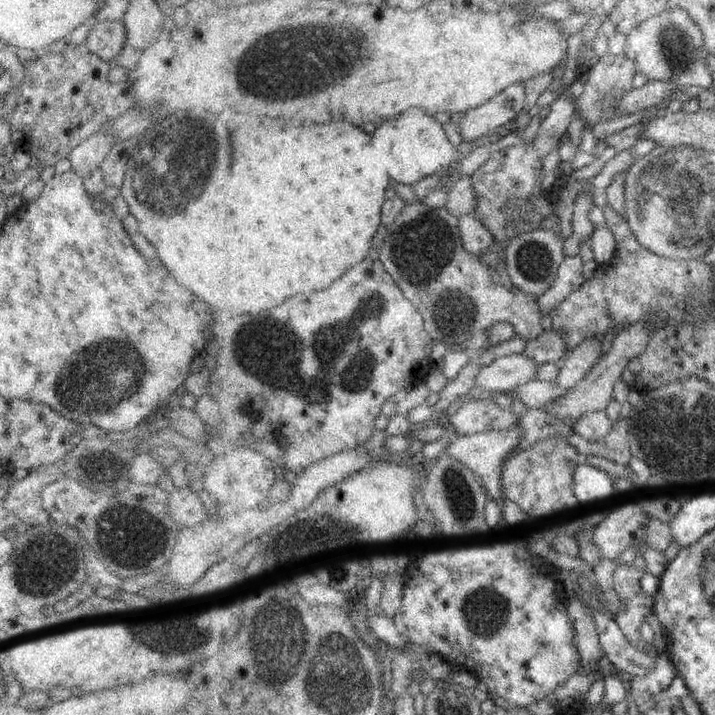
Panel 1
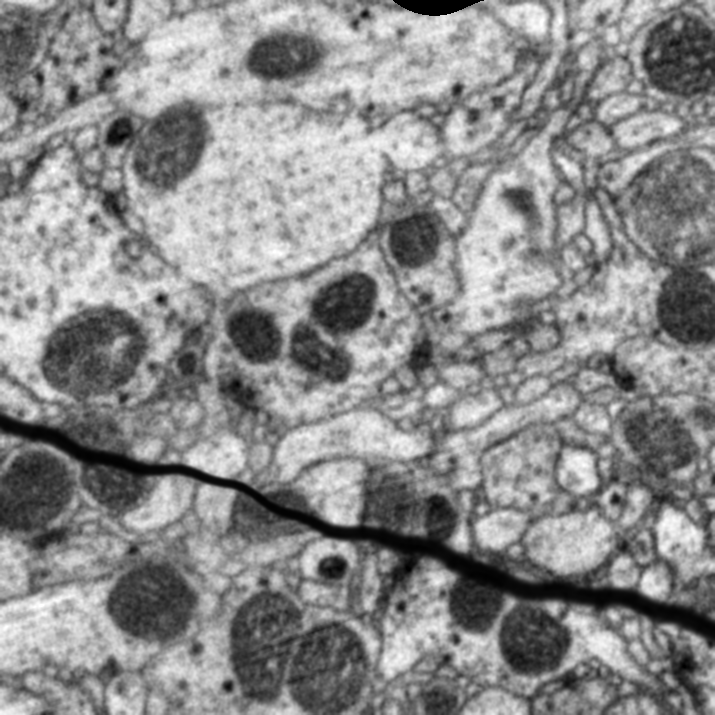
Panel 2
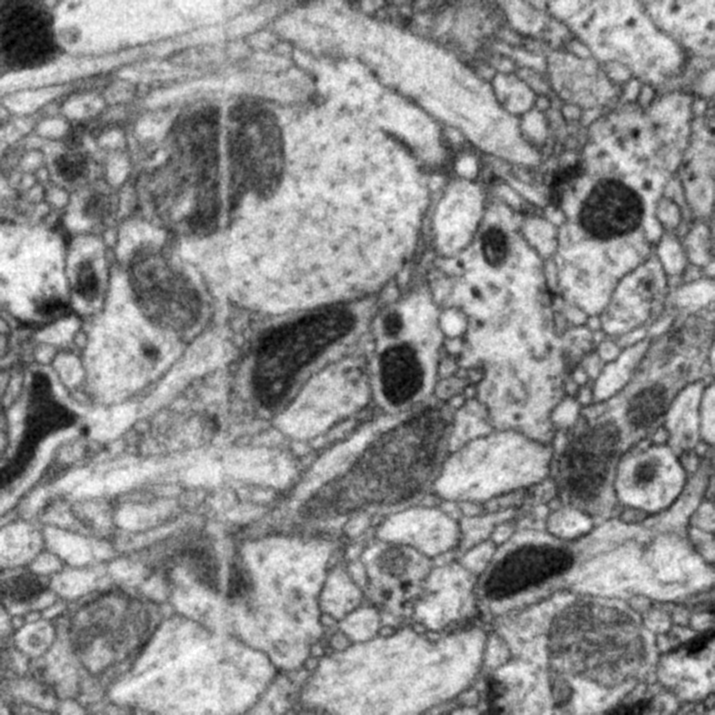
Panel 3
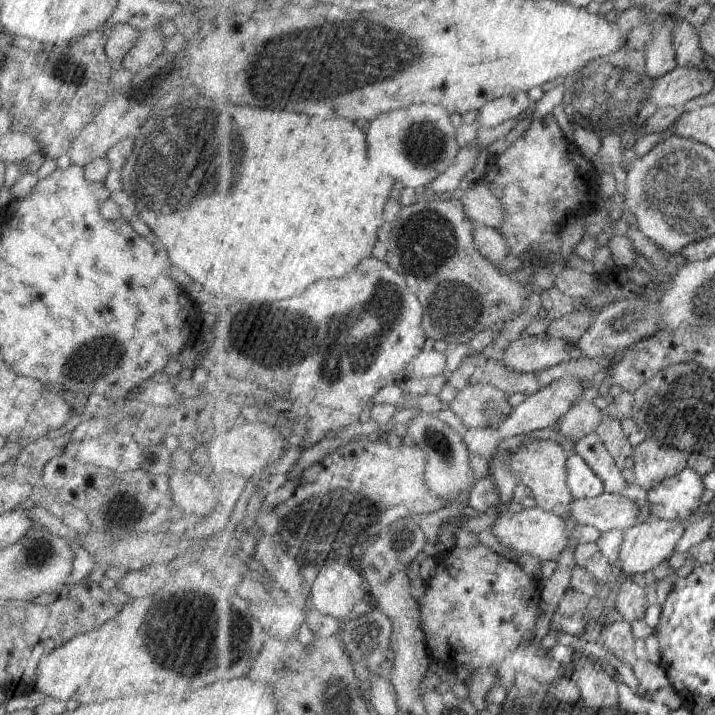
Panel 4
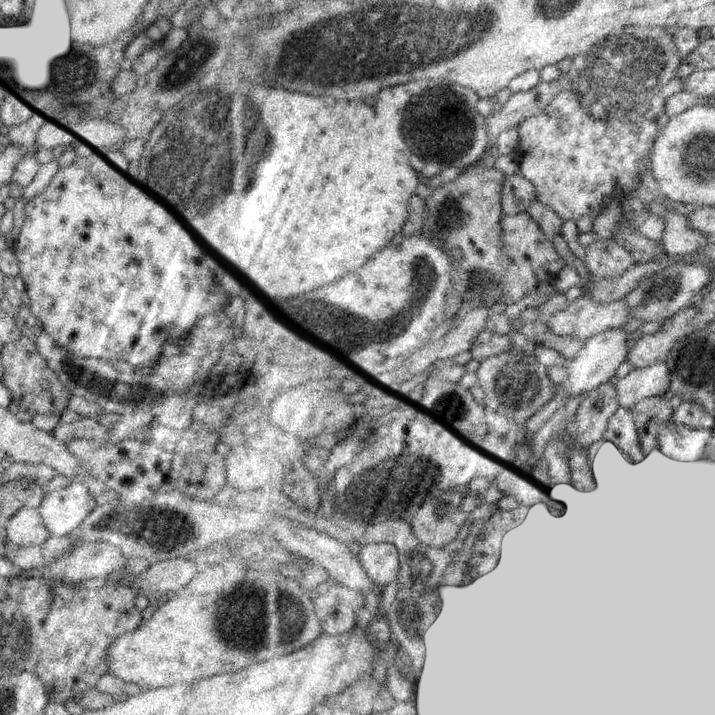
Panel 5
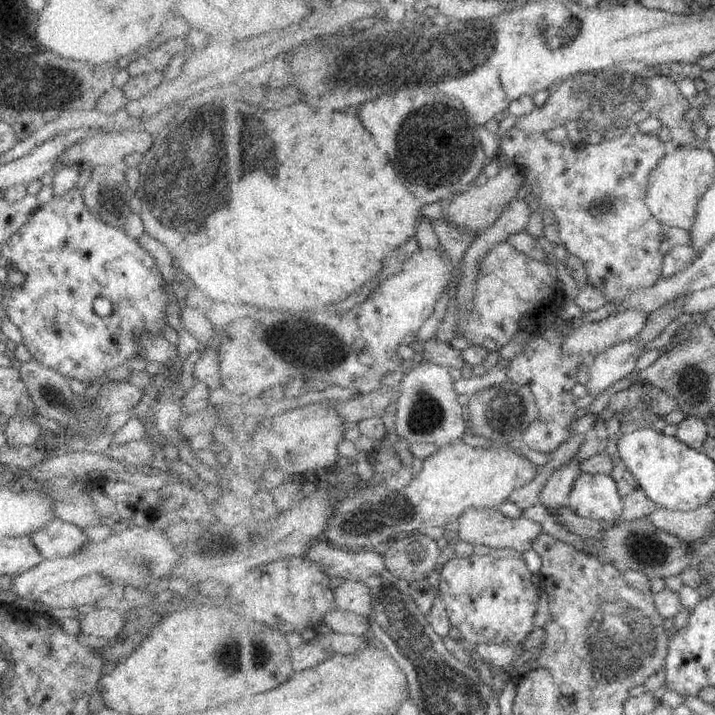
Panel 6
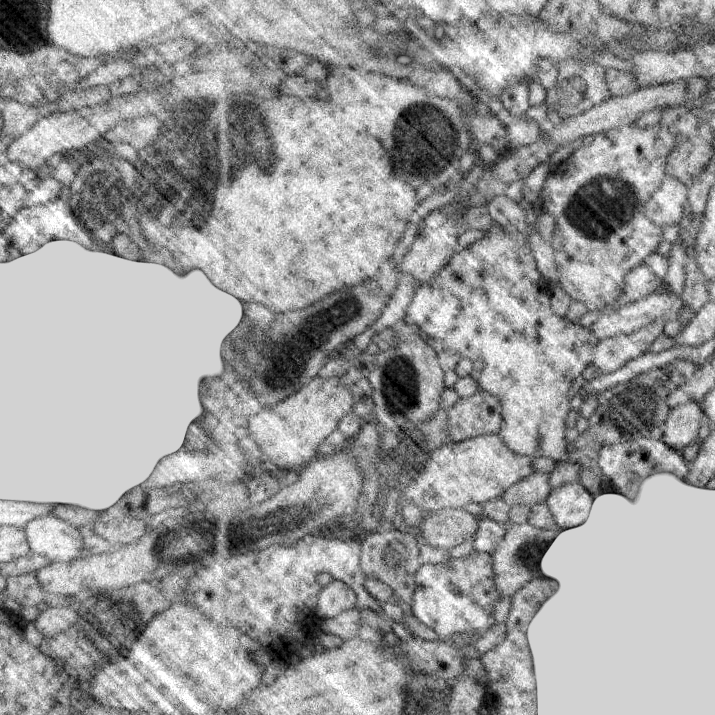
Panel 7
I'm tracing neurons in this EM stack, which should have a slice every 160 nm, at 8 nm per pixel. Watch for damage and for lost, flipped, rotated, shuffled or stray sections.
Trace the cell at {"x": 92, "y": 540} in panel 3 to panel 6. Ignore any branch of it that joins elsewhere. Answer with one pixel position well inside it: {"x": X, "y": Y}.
{"x": 57, "y": 539}

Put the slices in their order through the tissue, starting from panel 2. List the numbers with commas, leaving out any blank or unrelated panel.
2, 1, 4, 5, 6, 7, 3

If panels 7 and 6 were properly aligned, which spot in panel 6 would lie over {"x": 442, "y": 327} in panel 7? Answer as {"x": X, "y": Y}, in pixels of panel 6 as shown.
{"x": 457, "y": 329}

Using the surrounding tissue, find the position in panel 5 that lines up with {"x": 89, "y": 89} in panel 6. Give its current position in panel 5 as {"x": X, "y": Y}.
{"x": 93, "y": 73}

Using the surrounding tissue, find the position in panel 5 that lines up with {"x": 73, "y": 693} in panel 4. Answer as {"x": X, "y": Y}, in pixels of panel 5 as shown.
{"x": 124, "y": 679}

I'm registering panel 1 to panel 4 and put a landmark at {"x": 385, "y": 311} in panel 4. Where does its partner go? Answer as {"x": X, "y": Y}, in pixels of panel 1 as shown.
{"x": 387, "y": 321}

